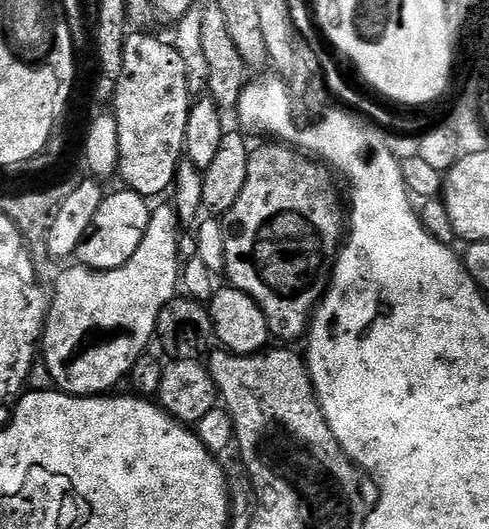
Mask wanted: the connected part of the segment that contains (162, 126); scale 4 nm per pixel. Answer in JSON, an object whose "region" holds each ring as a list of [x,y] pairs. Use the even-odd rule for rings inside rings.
{"region":[[[130,32],[125,38],[125,46],[123,47],[123,73],[119,78],[117,93],[113,97],[111,104],[112,112],[115,114],[118,123],[119,135],[119,161],[117,172],[123,182],[124,188],[137,193],[140,197],[146,199],[154,199],[160,193],[167,194],[174,188],[174,181],[176,179],[176,171],[180,167],[183,158],[185,157],[185,136],[187,135],[187,115],[189,114],[189,107],[191,104],[191,96],[188,93],[187,87],[187,72],[186,64],[183,63],[183,58],[179,55],[174,44],[168,40],[160,41],[157,37],[152,37],[149,33],[133,33]]]}

